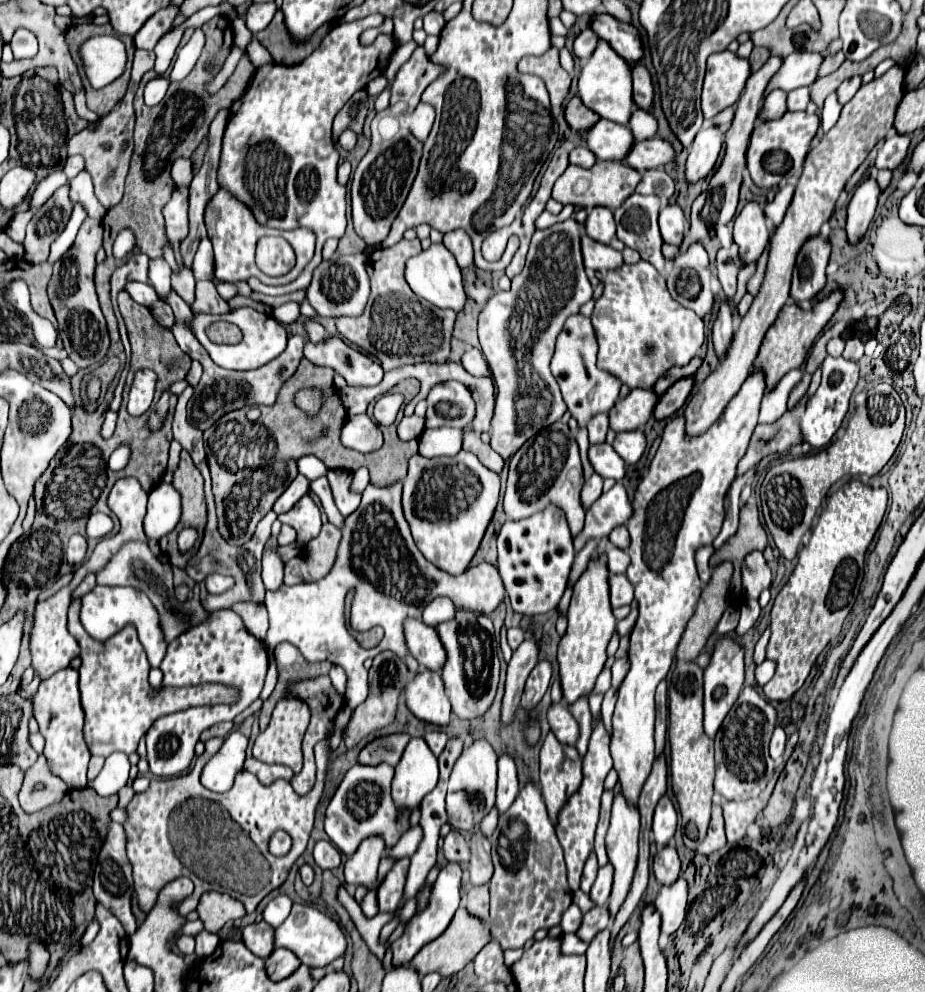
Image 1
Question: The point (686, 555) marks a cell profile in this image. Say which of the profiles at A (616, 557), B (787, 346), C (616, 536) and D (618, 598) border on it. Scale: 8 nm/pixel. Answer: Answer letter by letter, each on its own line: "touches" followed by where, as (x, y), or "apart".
A: touches (630, 560)
B: touches (763, 378)
C: touches (629, 536)
D: touches (632, 585)

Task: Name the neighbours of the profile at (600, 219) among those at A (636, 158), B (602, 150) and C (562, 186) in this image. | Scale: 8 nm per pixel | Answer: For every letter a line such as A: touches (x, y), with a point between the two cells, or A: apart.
A: apart
B: apart
C: touches (603, 206)

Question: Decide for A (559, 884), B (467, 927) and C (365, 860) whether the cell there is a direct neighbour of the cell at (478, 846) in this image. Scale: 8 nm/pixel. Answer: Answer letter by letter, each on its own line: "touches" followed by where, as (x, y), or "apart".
A: touches (491, 860)
B: apart
C: apart

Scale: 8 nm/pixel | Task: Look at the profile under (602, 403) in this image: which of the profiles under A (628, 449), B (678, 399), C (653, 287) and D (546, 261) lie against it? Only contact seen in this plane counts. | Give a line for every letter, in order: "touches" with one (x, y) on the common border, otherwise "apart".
A: apart
B: apart
C: touches (597, 353)
D: touches (551, 359)

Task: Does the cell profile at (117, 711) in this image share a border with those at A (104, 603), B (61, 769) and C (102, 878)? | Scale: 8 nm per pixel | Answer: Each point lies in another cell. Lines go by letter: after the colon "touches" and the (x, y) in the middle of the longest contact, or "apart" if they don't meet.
A: touches (114, 634)
B: touches (83, 725)
C: apart

